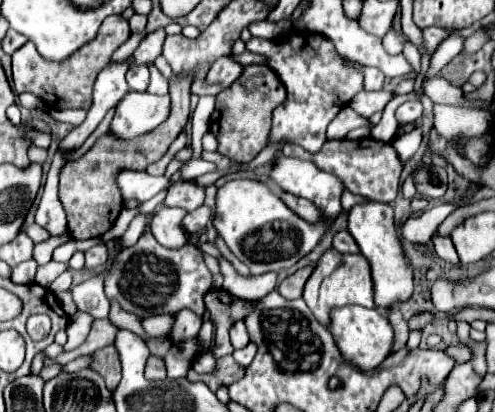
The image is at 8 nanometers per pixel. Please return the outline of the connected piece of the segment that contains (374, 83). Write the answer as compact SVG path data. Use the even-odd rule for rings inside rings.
M349 62L349 64L363 70L363 74L365 74L365 90L367 90L367 92L369 92L369 90L383 90L385 76L383 76L381 70L369 68L369 66L361 66L361 64L357 64L357 62Z

